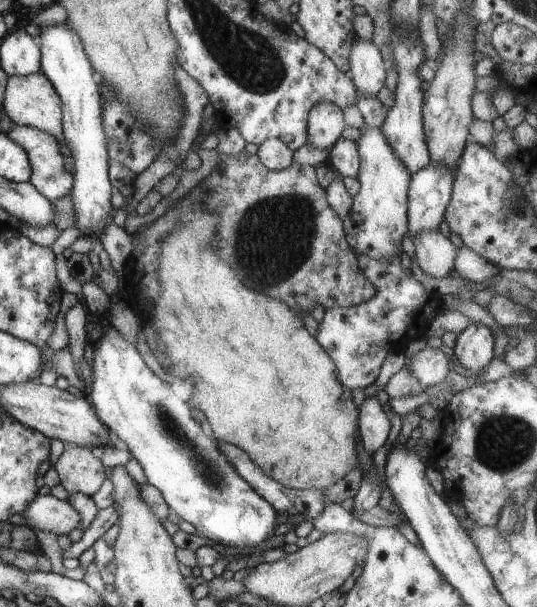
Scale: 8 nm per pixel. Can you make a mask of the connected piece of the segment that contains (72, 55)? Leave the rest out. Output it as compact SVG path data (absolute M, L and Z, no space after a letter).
M68 25L41 26L38 36L41 50L41 71L54 85L62 100L64 152L75 160L71 197L76 213L76 224L82 237L97 238L97 234L108 222L112 202L112 185L108 179L108 168L112 163L105 130L102 126L102 98L100 82L92 70L92 64L82 48L76 31Z

